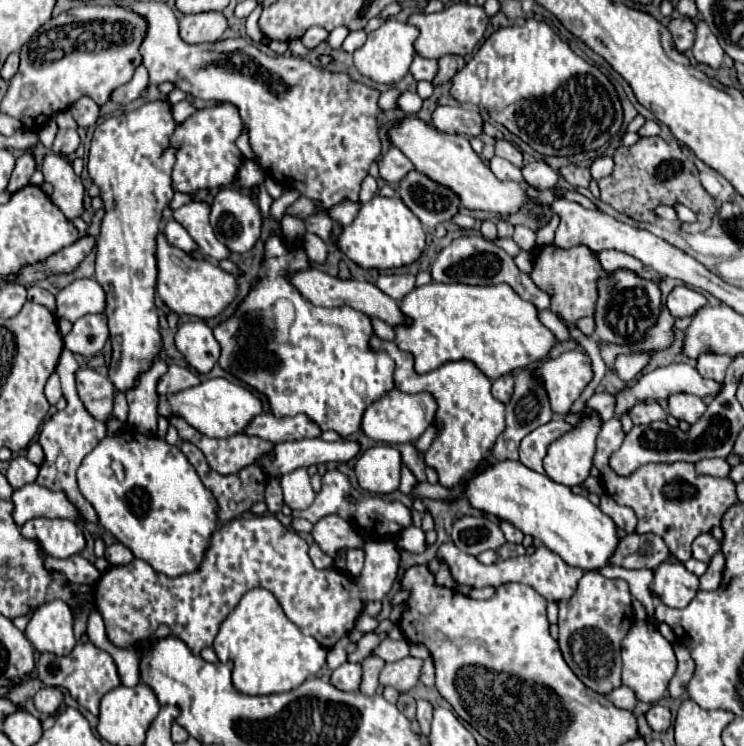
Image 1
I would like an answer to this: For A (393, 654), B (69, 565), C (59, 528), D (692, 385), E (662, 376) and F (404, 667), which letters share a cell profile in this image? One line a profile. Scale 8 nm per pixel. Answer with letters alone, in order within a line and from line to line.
A
B
C
D E
F

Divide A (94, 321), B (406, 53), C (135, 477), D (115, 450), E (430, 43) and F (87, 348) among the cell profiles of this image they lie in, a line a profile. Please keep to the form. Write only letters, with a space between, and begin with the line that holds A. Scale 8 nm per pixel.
A F
B
C D
E

